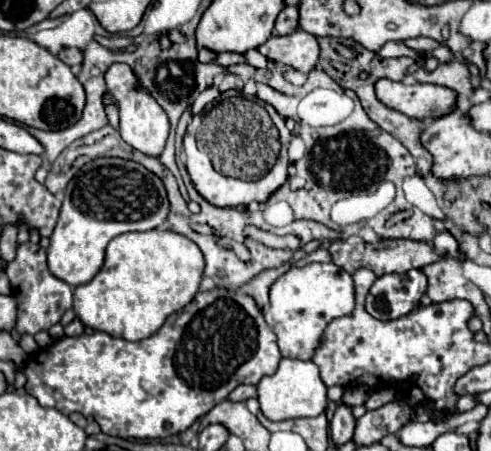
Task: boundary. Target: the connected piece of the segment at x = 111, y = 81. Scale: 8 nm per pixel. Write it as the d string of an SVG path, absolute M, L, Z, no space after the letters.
M116 63L108 69L106 73L106 85L110 89L110 95L118 101L118 109L120 109L120 135L122 139L138 149L140 153L148 155L148 157L160 157L160 153L164 151L166 139L168 139L168 117L166 113L160 109L160 105L148 97L148 93L144 93L142 89L138 91L136 85L136 75L132 73L132 69L128 65Z

